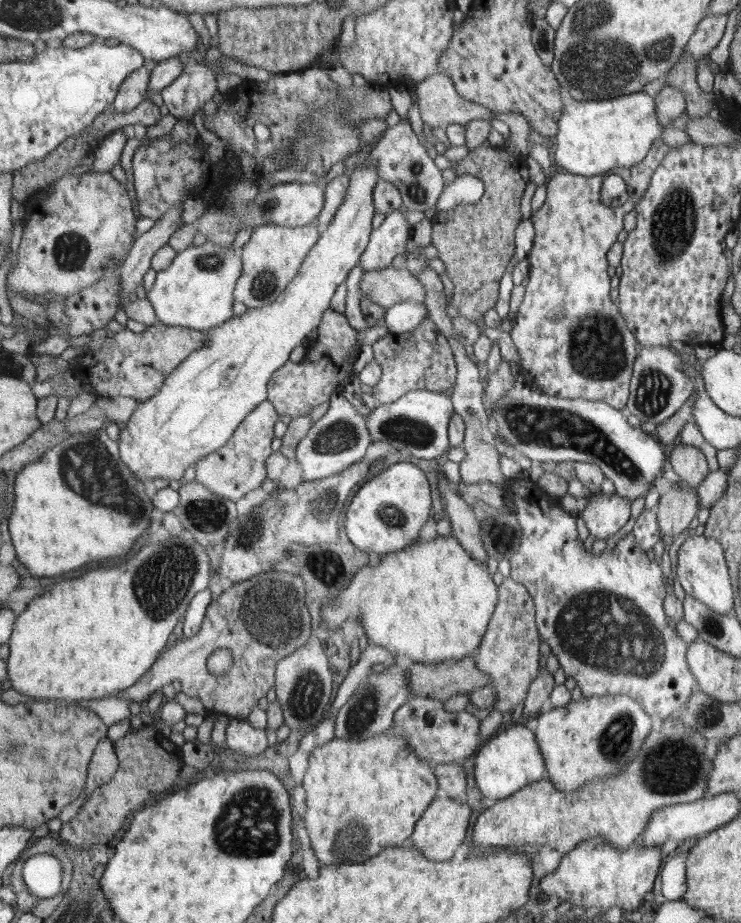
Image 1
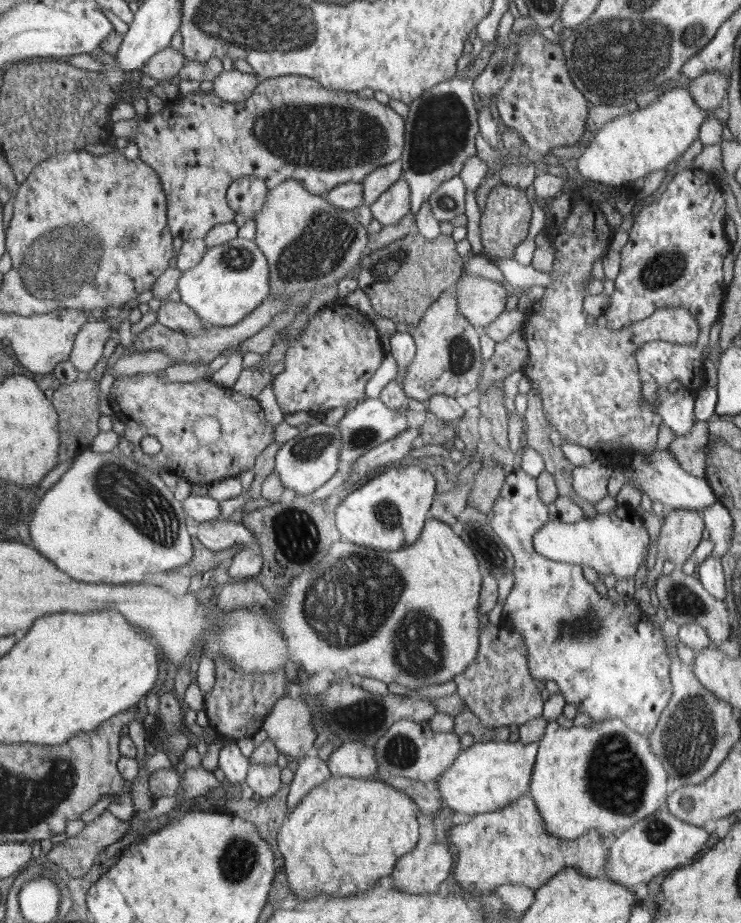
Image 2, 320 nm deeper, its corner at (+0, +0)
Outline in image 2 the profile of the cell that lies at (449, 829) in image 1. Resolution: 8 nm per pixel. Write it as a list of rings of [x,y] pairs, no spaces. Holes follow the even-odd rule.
[[[429,843],[426,848],[413,848],[401,856],[391,872],[389,880],[399,890],[408,894],[434,894],[448,878],[454,858],[450,843]]]

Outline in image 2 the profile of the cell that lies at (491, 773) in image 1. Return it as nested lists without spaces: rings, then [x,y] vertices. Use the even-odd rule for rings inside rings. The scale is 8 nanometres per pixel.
[[[483,741],[474,743],[472,746],[458,754],[456,761],[452,763],[436,780],[437,789],[443,798],[444,806],[455,812],[465,812],[467,814],[484,814],[504,808],[507,804],[514,802],[524,794],[529,792],[529,784],[533,766],[535,765],[538,753],[539,741],[524,744],[520,741],[514,743],[509,741]]]

